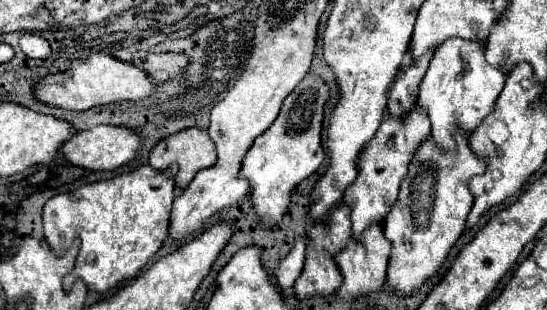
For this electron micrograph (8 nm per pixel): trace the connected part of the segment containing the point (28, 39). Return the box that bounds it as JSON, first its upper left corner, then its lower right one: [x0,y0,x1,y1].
[20,34,52,58]

